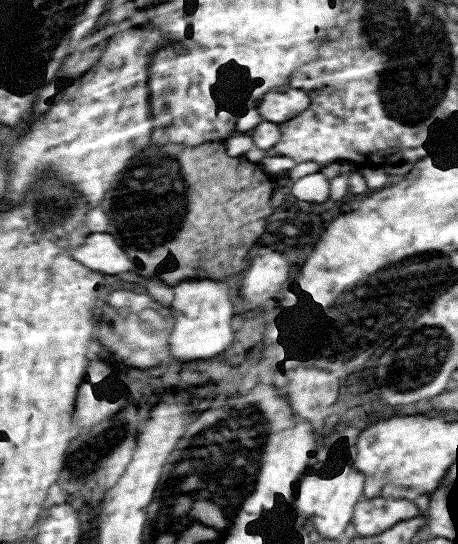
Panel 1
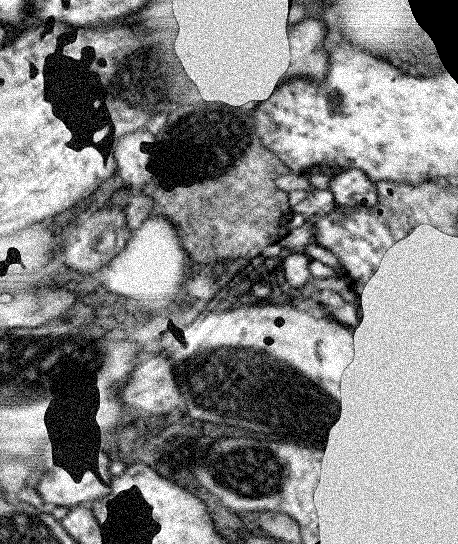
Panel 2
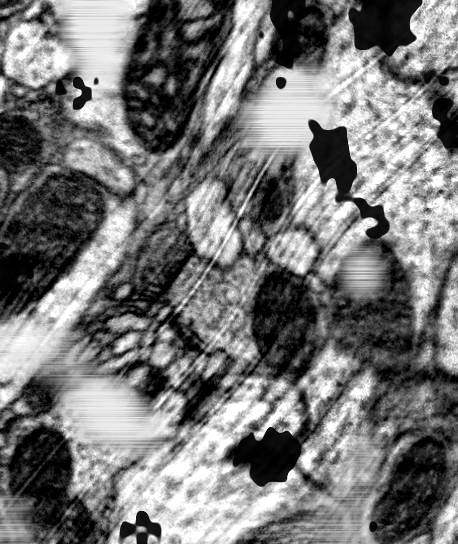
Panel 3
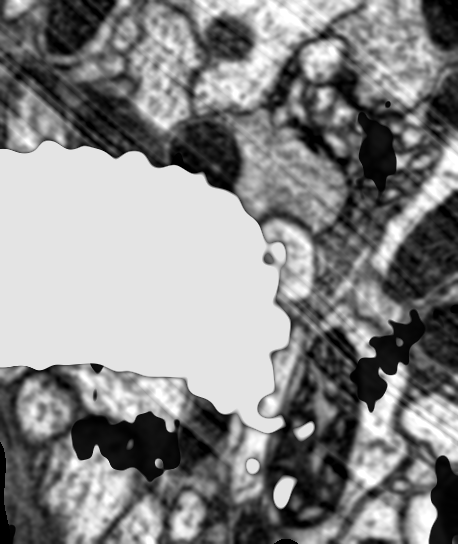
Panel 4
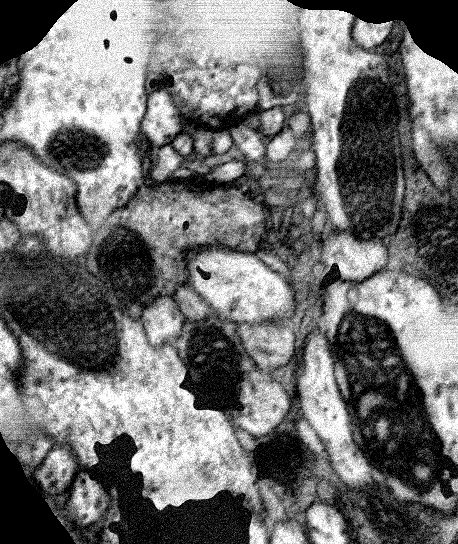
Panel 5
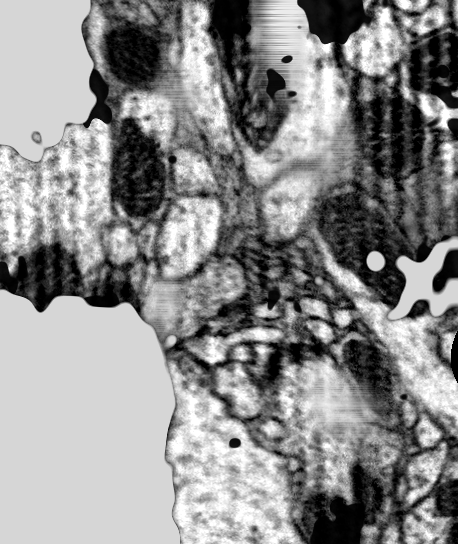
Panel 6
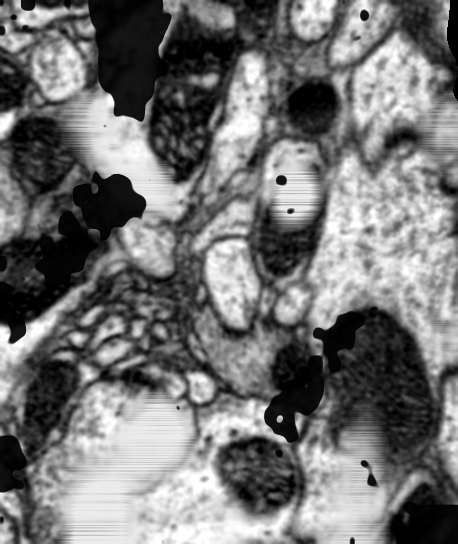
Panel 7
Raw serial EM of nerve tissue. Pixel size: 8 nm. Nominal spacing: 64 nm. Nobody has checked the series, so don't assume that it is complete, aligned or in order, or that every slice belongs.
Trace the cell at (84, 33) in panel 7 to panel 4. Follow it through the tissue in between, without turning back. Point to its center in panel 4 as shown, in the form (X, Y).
(419, 473)

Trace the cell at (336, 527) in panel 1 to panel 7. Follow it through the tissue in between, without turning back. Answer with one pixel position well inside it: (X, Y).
(58, 69)

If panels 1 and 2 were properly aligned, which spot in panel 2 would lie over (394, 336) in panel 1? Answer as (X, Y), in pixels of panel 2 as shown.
(243, 429)

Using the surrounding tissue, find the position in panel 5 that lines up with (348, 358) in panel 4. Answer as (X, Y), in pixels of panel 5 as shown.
(377, 329)

